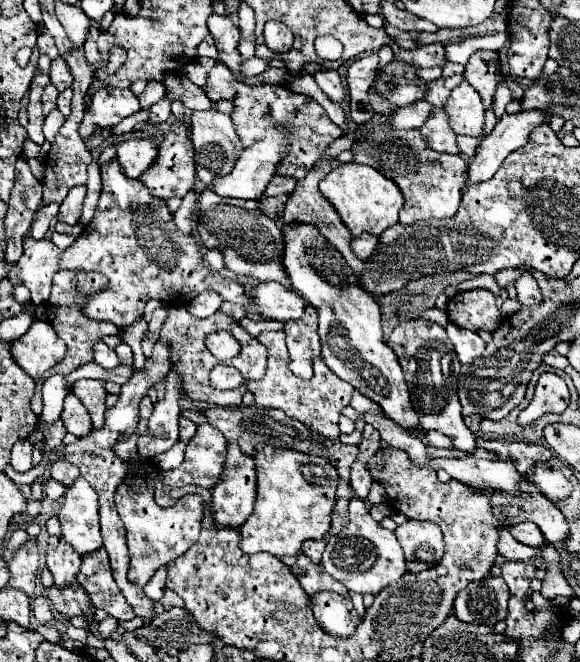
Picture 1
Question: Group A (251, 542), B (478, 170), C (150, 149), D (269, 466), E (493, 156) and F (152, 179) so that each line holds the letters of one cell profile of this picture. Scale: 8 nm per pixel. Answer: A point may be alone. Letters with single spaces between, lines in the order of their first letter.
A D
B E
C
F

